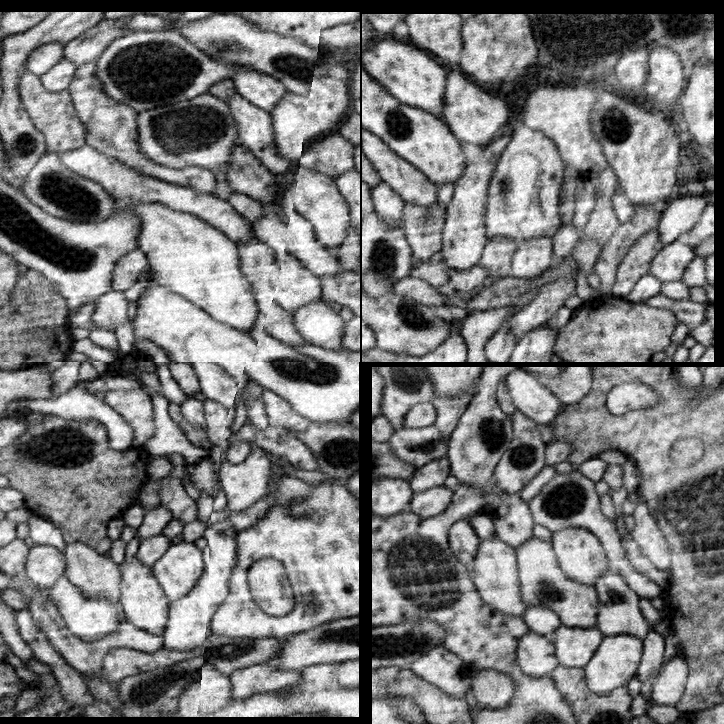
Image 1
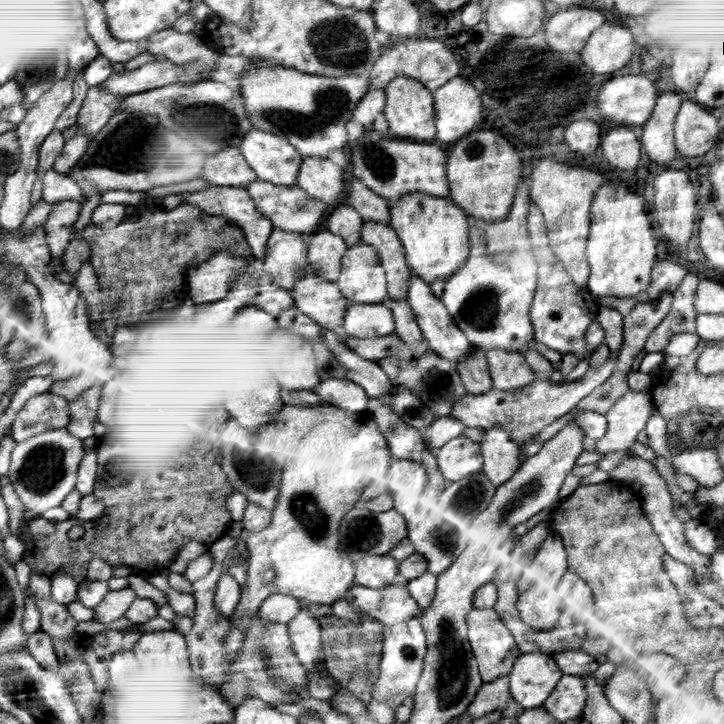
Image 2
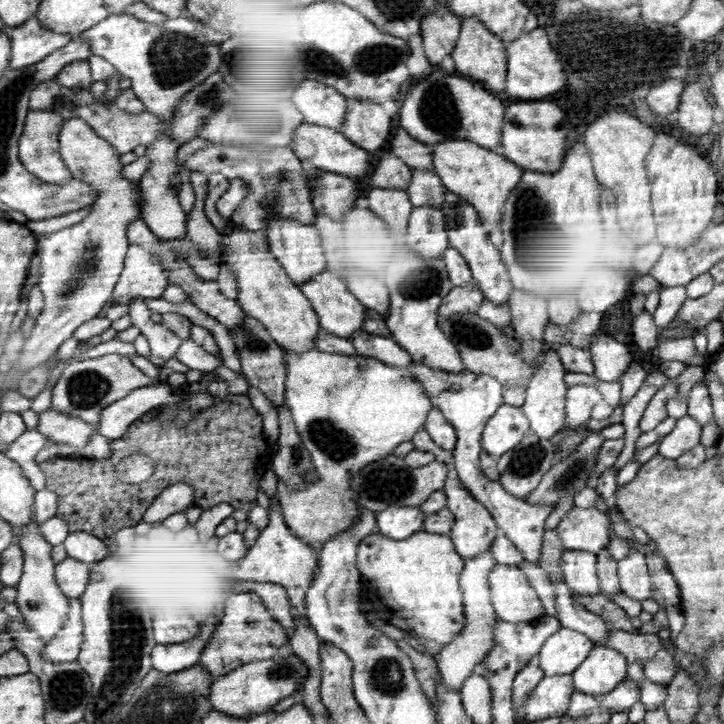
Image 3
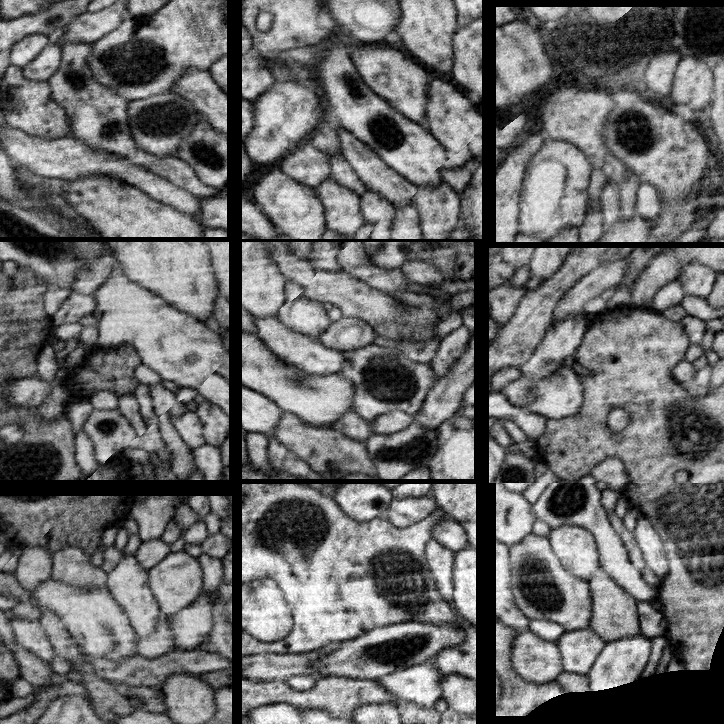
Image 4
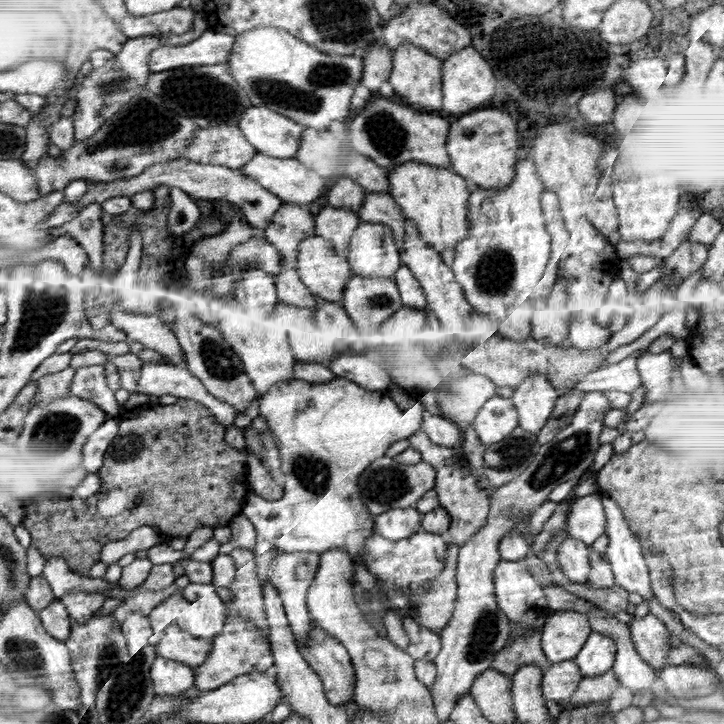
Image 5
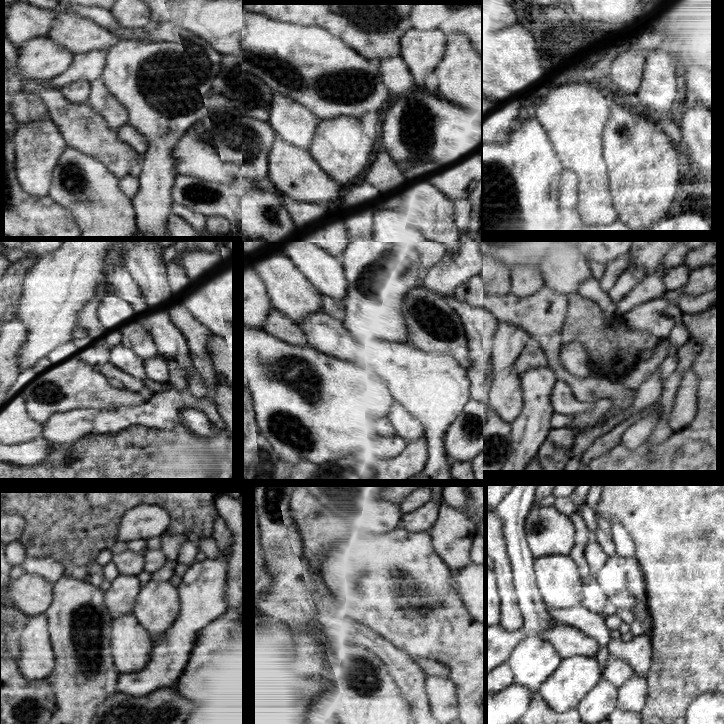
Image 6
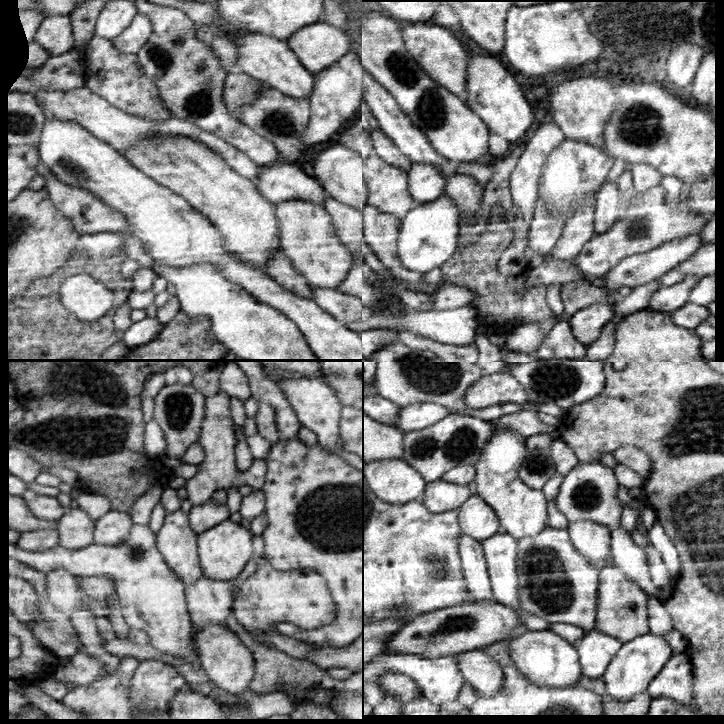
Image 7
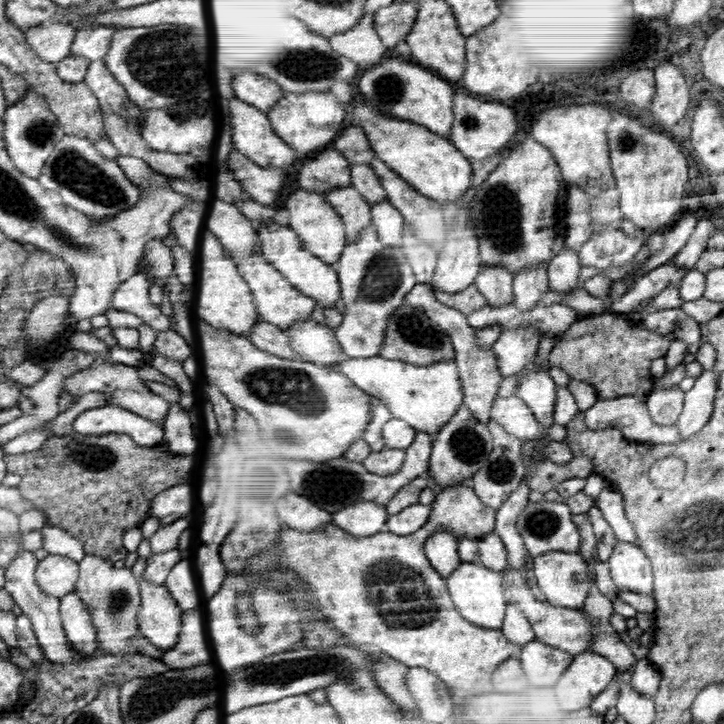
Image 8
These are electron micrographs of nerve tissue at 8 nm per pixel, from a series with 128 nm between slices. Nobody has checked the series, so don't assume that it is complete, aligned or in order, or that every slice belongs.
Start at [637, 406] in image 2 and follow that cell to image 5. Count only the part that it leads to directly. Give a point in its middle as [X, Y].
[656, 370]

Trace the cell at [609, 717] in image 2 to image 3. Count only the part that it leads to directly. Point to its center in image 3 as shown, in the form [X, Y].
[573, 616]

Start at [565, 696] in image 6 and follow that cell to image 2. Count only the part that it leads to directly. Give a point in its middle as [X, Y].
[567, 703]

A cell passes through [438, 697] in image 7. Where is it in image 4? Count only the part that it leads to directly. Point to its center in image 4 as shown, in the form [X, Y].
[420, 684]

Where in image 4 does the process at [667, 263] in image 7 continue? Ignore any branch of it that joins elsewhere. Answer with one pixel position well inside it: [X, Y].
[604, 279]

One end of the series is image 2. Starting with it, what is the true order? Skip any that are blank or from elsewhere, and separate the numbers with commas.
2, 5, 3, 6, 8, 1, 4, 7

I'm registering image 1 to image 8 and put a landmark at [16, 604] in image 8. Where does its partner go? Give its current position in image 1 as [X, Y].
[12, 598]

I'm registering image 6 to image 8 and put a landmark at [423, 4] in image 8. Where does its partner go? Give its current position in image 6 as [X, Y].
[446, 28]

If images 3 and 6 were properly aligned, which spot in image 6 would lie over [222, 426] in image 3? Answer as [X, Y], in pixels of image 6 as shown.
[181, 437]

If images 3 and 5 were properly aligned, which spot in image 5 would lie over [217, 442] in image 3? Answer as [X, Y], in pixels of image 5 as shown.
[188, 471]

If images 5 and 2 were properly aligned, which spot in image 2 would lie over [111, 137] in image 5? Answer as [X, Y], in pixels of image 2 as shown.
[100, 156]

